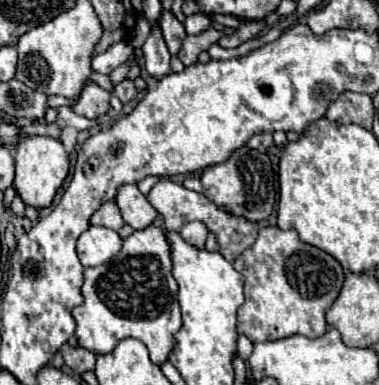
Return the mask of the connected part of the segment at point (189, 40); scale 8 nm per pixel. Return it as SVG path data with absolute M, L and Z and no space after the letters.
M209 27L207 31L199 33L199 35L187 35L183 39L183 45L181 45L181 51L179 51L179 59L185 63L185 65L193 65L197 61L197 55L201 51L205 51L209 45L217 43L221 35L229 35L233 33L233 29L225 29L225 31L217 31L213 27Z

